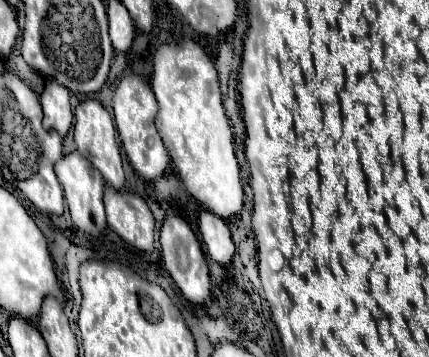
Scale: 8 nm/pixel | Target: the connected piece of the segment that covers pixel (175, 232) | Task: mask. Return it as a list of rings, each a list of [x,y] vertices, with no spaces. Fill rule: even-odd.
[[[179,214],[165,216],[165,222],[161,226],[161,256],[163,256],[163,264],[167,272],[175,280],[181,294],[193,304],[203,304],[211,294],[211,280],[209,280],[205,254],[201,250],[197,236],[193,234],[189,224]]]

